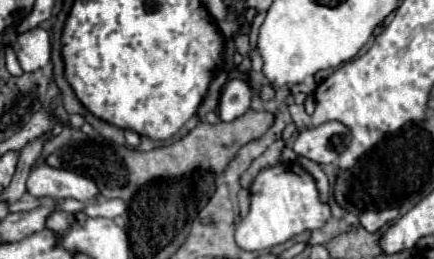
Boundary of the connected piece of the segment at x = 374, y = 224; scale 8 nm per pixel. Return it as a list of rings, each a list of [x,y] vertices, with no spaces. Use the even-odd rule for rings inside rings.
[[[397,208],[371,209],[361,214],[360,223],[367,227],[369,233],[378,233],[387,221],[397,219],[397,215],[399,215]]]

